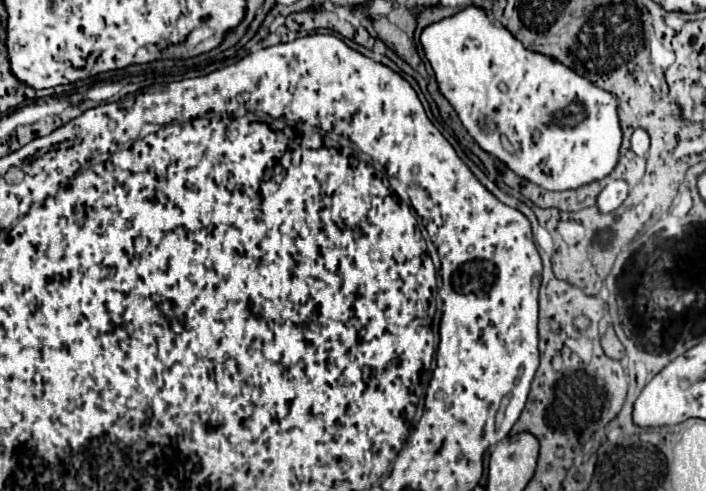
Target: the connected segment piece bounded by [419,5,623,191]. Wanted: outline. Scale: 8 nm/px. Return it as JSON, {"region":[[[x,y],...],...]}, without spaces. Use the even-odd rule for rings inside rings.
{"region":[[[469,5],[451,17],[427,25],[421,31],[419,41],[427,61],[433,67],[439,91],[453,105],[463,127],[483,151],[503,161],[519,177],[549,191],[565,191],[601,181],[617,167],[623,141],[617,111],[619,99],[589,79],[577,75],[561,61],[527,49],[509,33],[507,27],[491,21],[483,7]],[[577,105],[583,109],[581,115],[585,117],[577,115]]]}

